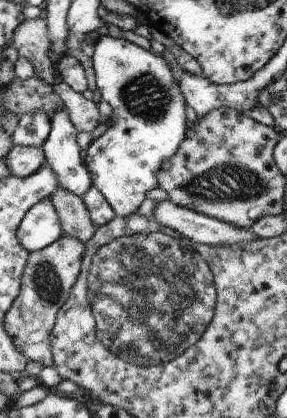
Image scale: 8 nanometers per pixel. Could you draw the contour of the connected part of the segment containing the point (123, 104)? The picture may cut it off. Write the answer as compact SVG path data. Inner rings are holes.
M104 33L95 42L92 56L96 85L104 99L112 107L111 121L104 135L89 143L86 151L85 166L91 175L92 185L110 203L110 207L118 217L128 217L138 211L138 207L146 199L146 193L159 187L156 173L160 171L160 163L170 159L178 145L186 137L188 122L186 121L187 101L174 81L172 67L166 59L154 55L153 51L146 51L142 47L125 40L115 38Z

